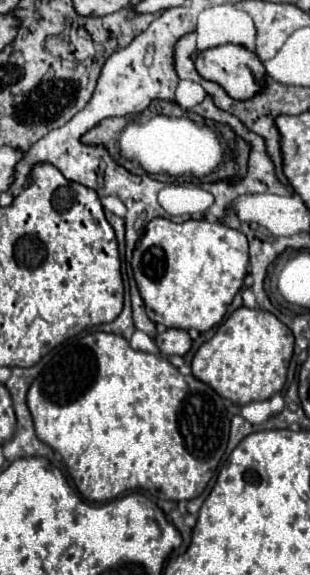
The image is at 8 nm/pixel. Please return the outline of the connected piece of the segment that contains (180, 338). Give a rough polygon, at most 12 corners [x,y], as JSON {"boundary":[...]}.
{"boundary":[[183,329],[155,337],[161,355],[185,355],[191,337]]}

